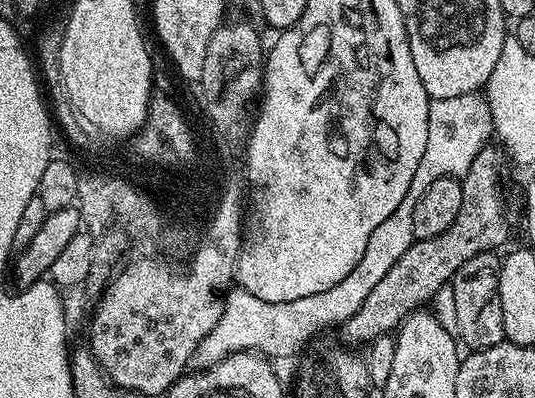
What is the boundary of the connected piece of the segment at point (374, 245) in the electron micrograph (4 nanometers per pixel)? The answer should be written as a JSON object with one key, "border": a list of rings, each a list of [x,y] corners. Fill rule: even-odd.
{"border":[[[481,92],[431,100],[428,111],[428,144],[416,174],[412,177],[412,184],[396,211],[373,231],[364,255],[356,267],[336,283],[335,287],[301,299],[288,300],[287,303],[268,303],[267,300],[259,299],[241,287],[231,288],[225,294],[219,322],[193,352],[191,368],[196,371],[207,369],[222,362],[230,354],[252,350],[272,359],[284,359],[296,354],[299,356],[323,334],[320,332],[324,329],[334,324],[336,327],[341,326],[363,306],[365,299],[368,299],[371,291],[384,279],[396,260],[414,244],[413,210],[421,196],[428,191],[428,187],[436,183],[437,179],[461,178],[493,135],[491,108]]]}

